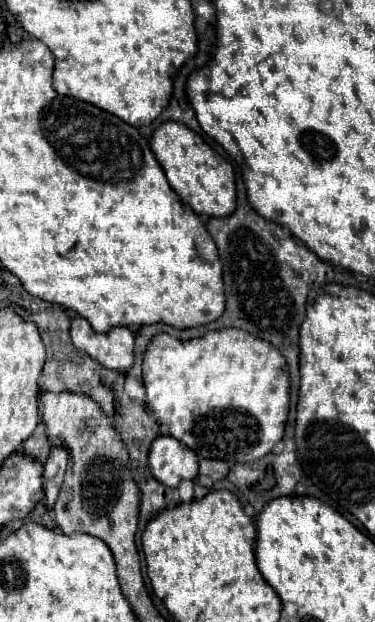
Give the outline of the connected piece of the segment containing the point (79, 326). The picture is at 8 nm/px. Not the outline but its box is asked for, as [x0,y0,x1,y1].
[70,318,134,372]

